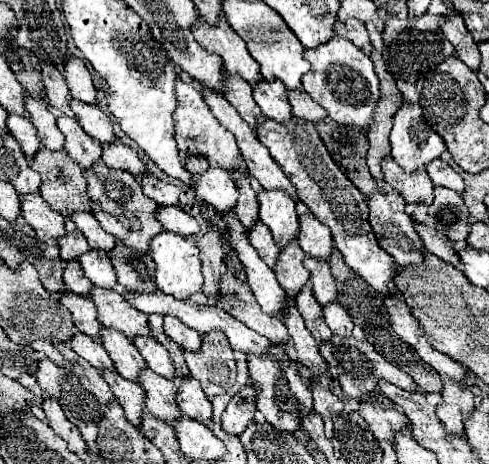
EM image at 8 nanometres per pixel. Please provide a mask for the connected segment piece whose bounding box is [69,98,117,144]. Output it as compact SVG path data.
M69 100L69 106L77 118L77 122L81 124L81 128L97 142L113 142L117 140L113 130L111 130L111 122L109 116L105 112L101 112L95 104L85 104L81 100Z

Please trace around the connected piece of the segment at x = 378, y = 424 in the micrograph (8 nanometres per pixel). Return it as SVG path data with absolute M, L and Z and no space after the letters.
M361 400L359 402L359 414L363 416L369 430L379 442L391 444L395 428L405 430L405 416L401 416L401 412L393 406L381 408L379 402Z

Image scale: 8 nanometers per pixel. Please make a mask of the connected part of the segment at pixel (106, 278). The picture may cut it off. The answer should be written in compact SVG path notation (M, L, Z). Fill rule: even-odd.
M89 250L89 252L79 256L79 262L81 262L83 270L85 270L85 276L93 284L97 284L101 288L115 288L115 284L117 284L115 278L117 276L113 272L113 266L109 264L107 252L103 252L103 250Z

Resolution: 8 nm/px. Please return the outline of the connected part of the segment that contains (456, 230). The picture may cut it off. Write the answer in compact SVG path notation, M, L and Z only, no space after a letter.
M437 186L433 194L435 194L433 202L417 204L411 218L415 222L435 228L437 232L443 232L451 242L465 240L469 210L463 202L463 196L443 186Z

